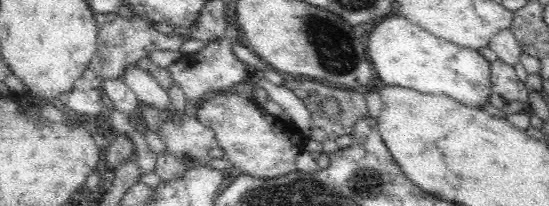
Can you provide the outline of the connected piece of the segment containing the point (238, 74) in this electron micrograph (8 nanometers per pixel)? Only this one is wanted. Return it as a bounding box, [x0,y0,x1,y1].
[167,35,249,102]

